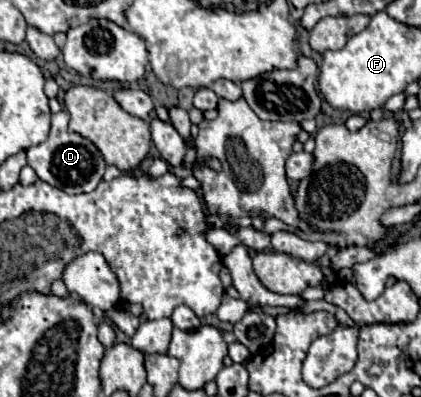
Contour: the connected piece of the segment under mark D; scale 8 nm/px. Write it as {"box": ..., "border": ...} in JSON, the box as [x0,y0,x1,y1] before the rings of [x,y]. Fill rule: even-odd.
{"box":[26,111,106,193],"border":[[[66,111],[54,113],[48,139],[36,147],[30,147],[26,151],[26,159],[28,159],[28,165],[36,171],[36,175],[42,181],[46,181],[66,193],[88,193],[88,191],[96,189],[96,185],[102,181],[106,163],[104,163],[100,151],[88,139],[84,139],[82,135],[76,135],[76,133],[68,133],[68,119],[70,119],[70,115]]]}

